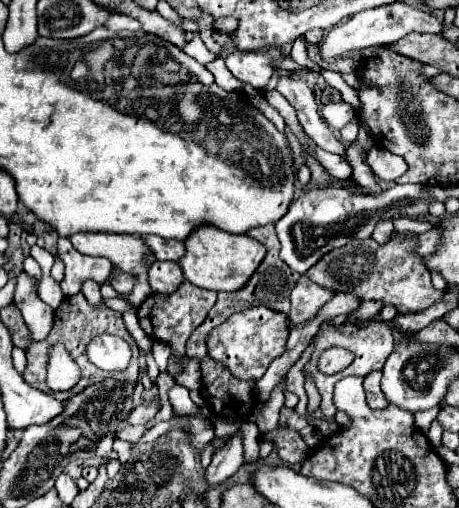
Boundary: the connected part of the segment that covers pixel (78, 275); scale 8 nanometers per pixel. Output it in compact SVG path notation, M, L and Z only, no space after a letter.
M59 237L59 257L65 263L65 279L59 283L65 297L75 295L85 279L103 283L111 271L111 261L105 257L89 257L73 249L71 237Z

